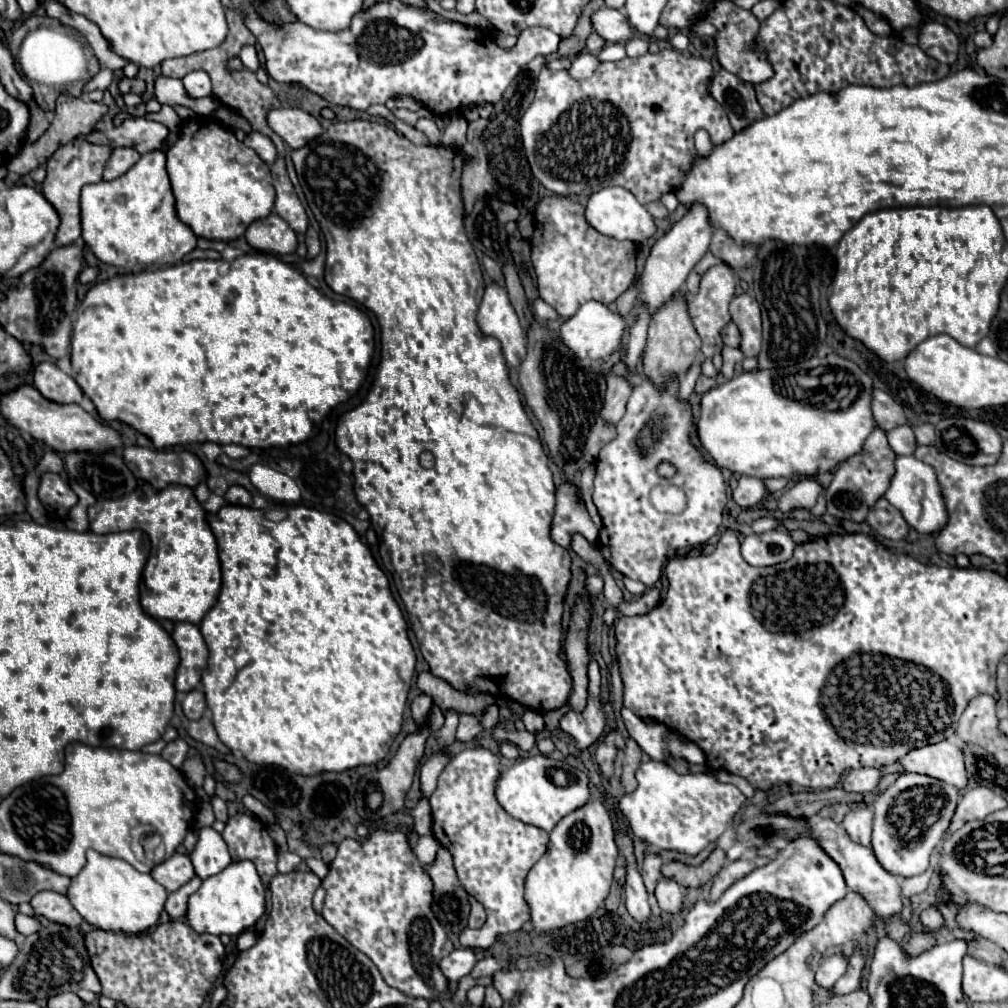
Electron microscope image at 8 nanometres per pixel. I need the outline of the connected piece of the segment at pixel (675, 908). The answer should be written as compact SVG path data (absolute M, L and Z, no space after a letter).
M661 879L657 883L655 897L659 901L661 911L671 913L671 915L679 915L683 909L683 903L685 903L685 893L673 879Z

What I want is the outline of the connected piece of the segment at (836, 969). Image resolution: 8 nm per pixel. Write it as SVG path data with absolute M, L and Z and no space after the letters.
M833 955L821 963L819 971L815 973L815 983L823 989L829 989L845 973L845 969L847 969L847 957L845 955Z

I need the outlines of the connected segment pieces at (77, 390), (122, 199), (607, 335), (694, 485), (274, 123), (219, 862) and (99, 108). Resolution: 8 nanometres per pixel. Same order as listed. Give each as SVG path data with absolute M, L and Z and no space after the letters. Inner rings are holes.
M43 361L35 367L33 381L37 391L55 403L79 403L83 397L83 391L75 379L49 361Z
M153 151L121 177L85 185L81 191L81 227L83 239L91 251L109 265L139 273L177 265L195 249L195 233L177 217L175 197L165 169L165 153Z
M587 301L585 305L581 305L581 309L571 319L567 319L561 325L559 333L561 333L561 339L565 341L565 345L569 345L569 349L573 349L573 353L577 353L577 357L603 359L621 347L625 329L627 329L625 317L621 317L609 305L603 305L599 301Z
M669 377L663 385L645 379L639 387L635 387L627 403L627 413L617 423L617 437L601 449L595 463L593 503L597 505L599 515L603 519L603 529L597 547L609 561L609 565L613 565L625 577L641 581L647 587L653 587L659 581L669 553L681 549L693 549L707 543L721 525L721 515L727 503L725 479L721 475L721 469L705 461L701 451L695 445L691 445L691 429L693 429L693 409L687 401L679 401L679 377ZM663 461L669 461L677 469L677 473L671 479L661 477L657 473L657 465ZM675 483L687 495L685 511L679 515L655 511L655 507L649 501L649 491L655 485L675 485Z
M297 107L273 109L267 119L269 119L269 127L291 149L301 149L311 139L315 139L315 137L319 137L323 133L321 123L313 115L309 115L307 111L301 111Z
M205 827L199 831L199 841L195 849L189 853L189 857L193 861L195 873L201 879L217 875L221 869L225 869L231 863L227 843L213 827Z
M67 93L59 95L59 99L57 99L57 109L55 109L55 119L51 121L49 129L47 129L35 143L27 143L27 145L21 149L21 153L7 163L7 169L13 171L13 173L17 173L17 175L27 175L29 171L33 171L33 169L37 169L39 165L47 163L47 159L49 159L61 145L69 143L71 139L75 139L75 137L79 137L79 135L87 135L87 133L95 131L99 119L101 119L105 113L107 113L107 107L105 107L103 103L83 101L83 99L71 97L71 95L67 95Z

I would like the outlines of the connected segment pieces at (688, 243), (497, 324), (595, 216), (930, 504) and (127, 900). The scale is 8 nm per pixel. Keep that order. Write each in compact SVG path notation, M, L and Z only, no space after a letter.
M693 203L685 217L677 221L651 249L645 271L641 275L641 295L639 299L649 305L649 311L659 309L675 291L679 291L685 285L685 279L689 271L695 267L695 263L707 253L711 237L713 237L713 225L709 221L709 211L701 203Z
M495 281L485 285L485 293L477 313L477 325L485 335L501 341L503 355L509 367L517 367L521 363L527 353L525 331L507 297L507 291Z
M605 187L605 189L597 191L595 195L591 195L585 215L587 215L587 221L599 233L603 233L611 239L617 239L617 241L627 239L627 241L633 241L633 243L645 243L657 231L653 215L635 199L633 193L629 193L627 189L621 189L621 187Z
M913 455L897 457L895 469L897 471L895 471L893 479L891 479L891 485L889 485L887 493L885 493L885 499L903 513L905 521L909 521L909 525L915 531L925 533L925 535L939 533L947 525L949 515L947 515L947 507L945 507L945 501L943 501L943 493L941 493L935 469L931 465L919 461Z
M89 851L87 865L77 877L71 879L67 897L79 911L79 915L97 929L143 933L159 921L159 915L163 913L163 905L167 901L167 891L151 875L139 873L127 861Z

